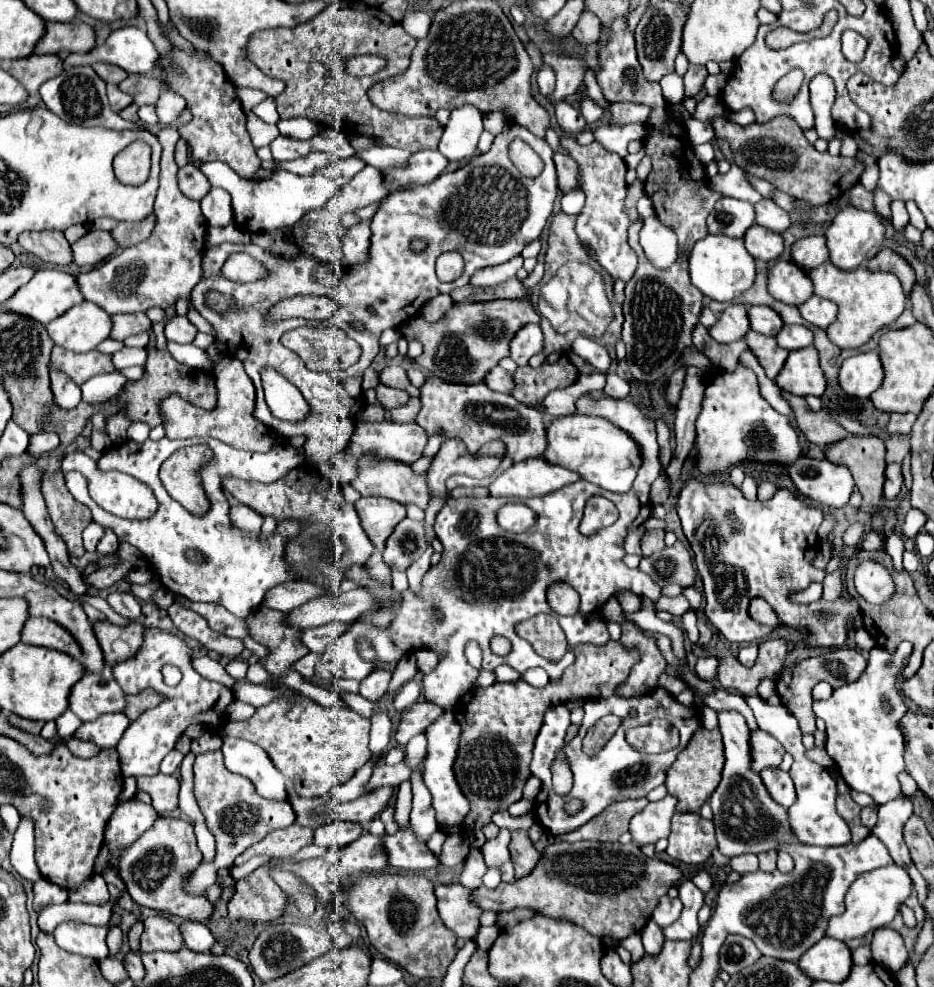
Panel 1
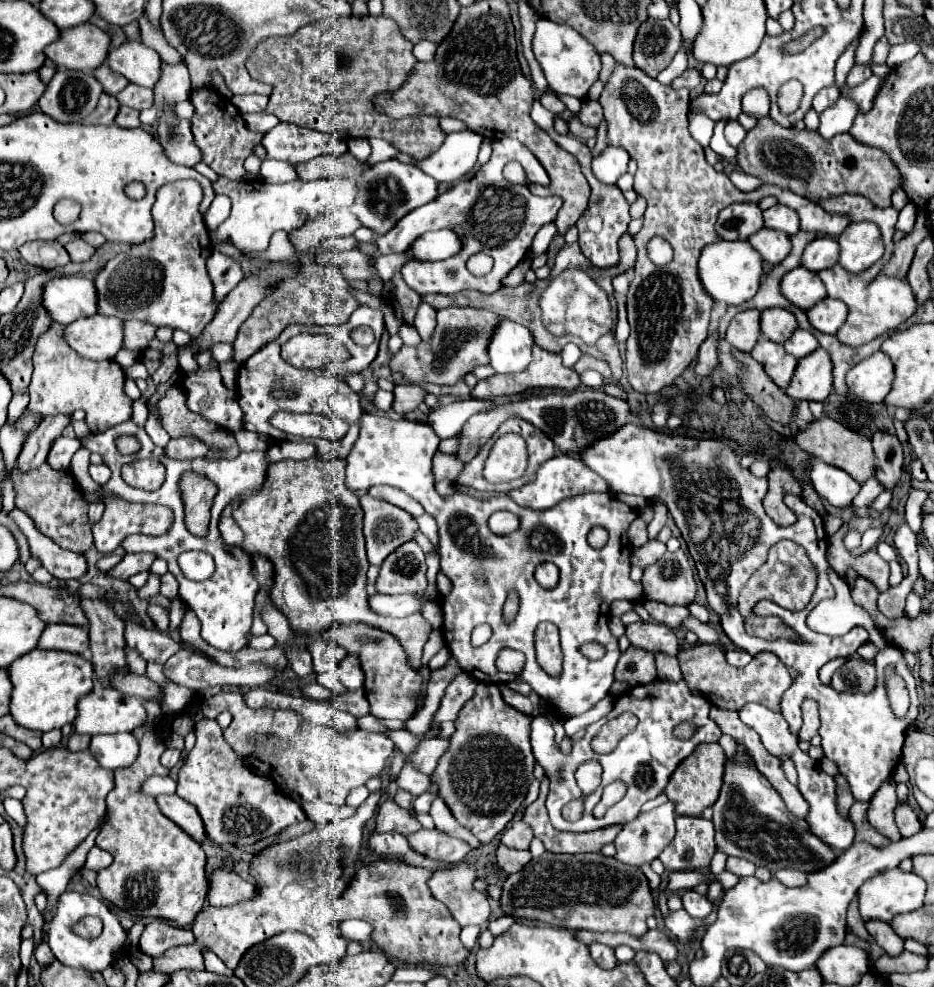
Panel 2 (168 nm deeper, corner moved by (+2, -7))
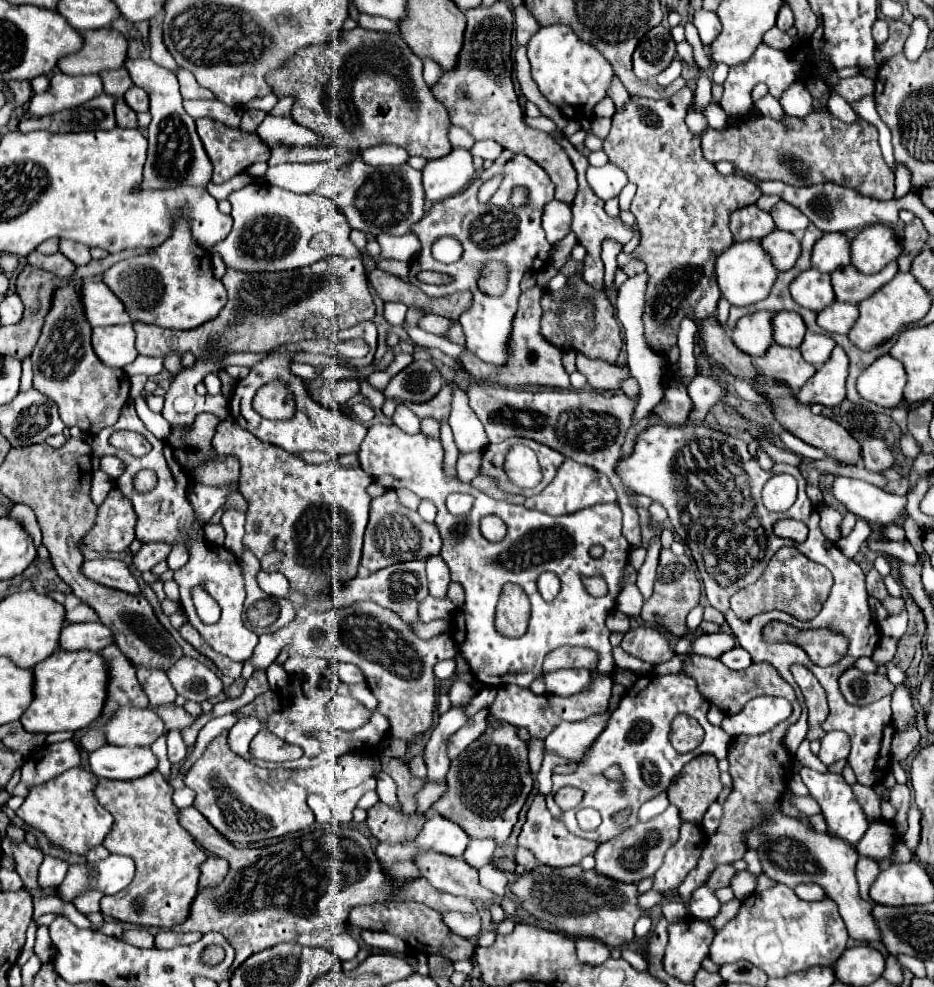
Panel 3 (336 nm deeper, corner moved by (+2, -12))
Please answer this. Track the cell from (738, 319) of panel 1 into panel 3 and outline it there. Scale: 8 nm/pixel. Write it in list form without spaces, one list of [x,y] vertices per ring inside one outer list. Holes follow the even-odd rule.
[[[767,310],[739,318],[735,330],[731,332],[731,340],[735,342],[735,346],[739,350],[747,352],[753,358],[765,354],[773,340],[771,318],[773,318],[773,314]]]

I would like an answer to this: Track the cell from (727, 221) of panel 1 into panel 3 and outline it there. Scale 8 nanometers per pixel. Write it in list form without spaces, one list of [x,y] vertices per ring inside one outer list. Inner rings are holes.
[[[755,204],[737,208],[729,216],[729,230],[733,234],[733,242],[745,242],[745,240],[761,240],[769,232],[775,230],[773,218],[769,212],[759,210]]]

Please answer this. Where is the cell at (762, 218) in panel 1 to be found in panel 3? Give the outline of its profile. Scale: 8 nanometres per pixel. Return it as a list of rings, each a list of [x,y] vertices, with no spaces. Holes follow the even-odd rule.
[[[779,202],[769,214],[773,216],[773,222],[775,222],[775,226],[779,230],[793,232],[793,234],[797,234],[797,232],[801,234],[807,228],[807,224],[809,224],[807,216],[801,214],[795,206],[791,206],[787,202]]]

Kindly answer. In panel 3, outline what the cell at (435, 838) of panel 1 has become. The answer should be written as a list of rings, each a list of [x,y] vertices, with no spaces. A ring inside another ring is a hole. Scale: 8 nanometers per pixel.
[[[385,772],[377,774],[377,794],[389,806],[393,806],[397,810],[403,810],[403,806],[397,802],[397,786],[395,786],[393,778],[389,774],[385,774]]]

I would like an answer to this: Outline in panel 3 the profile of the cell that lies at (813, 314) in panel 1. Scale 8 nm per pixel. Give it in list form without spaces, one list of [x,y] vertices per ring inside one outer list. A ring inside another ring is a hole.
[[[833,302],[831,306],[827,306],[825,310],[821,310],[817,314],[817,324],[831,334],[847,334],[853,326],[853,322],[857,320],[859,310],[853,304],[845,304],[845,302]]]

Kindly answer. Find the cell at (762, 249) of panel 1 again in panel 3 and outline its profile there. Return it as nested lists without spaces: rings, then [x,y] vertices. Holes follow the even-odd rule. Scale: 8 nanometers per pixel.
[[[773,230],[771,234],[767,234],[761,240],[761,246],[771,256],[771,262],[779,272],[793,268],[801,252],[799,238],[795,234],[781,232],[781,230]]]

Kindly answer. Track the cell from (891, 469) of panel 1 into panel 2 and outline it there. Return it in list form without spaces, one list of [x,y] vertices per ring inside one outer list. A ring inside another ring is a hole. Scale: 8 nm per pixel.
[[[877,431],[873,435],[875,449],[875,477],[887,487],[893,489],[903,473],[903,445],[897,435]]]

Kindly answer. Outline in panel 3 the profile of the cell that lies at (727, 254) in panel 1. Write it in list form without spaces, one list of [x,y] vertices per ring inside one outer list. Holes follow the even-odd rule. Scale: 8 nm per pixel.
[[[747,240],[747,242],[735,242],[731,248],[727,248],[715,262],[715,274],[717,284],[721,290],[721,296],[729,300],[733,306],[751,306],[763,298],[769,296],[771,286],[777,278],[777,270],[771,264],[771,258],[765,254],[759,242]]]

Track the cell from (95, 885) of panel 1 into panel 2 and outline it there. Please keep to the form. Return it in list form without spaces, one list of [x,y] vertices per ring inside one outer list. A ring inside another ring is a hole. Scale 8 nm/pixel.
[[[63,893],[59,899],[59,905],[57,905],[57,911],[49,921],[49,947],[55,955],[55,959],[59,959],[63,965],[91,969],[91,971],[103,971],[109,965],[113,965],[117,955],[123,953],[125,929],[119,925],[115,915],[111,915],[107,905],[101,903],[97,897],[91,897],[85,893]],[[87,915],[95,915],[103,921],[103,931],[97,939],[85,939],[73,931],[73,925]]]

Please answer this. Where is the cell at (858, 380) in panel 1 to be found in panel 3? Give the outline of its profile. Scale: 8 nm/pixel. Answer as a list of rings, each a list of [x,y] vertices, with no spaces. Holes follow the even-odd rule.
[[[885,354],[865,370],[857,380],[857,392],[883,408],[893,408],[903,402],[903,386],[907,382],[903,364]]]

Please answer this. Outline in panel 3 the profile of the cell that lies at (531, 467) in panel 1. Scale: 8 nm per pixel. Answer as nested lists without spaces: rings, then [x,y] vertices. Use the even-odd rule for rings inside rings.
[[[565,458],[557,470],[553,482],[547,488],[543,488],[537,496],[527,498],[525,506],[551,514],[551,516],[563,516],[563,514],[571,514],[581,508],[587,508],[593,504],[603,504],[603,502],[617,502],[617,492],[613,490],[609,478],[591,466],[583,466],[571,458]]]

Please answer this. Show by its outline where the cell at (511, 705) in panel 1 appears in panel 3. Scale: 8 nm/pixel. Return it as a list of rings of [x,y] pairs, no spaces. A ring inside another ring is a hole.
[[[487,720],[485,734],[451,760],[447,772],[447,790],[431,806],[433,812],[457,822],[469,838],[493,838],[495,842],[505,842],[517,816],[533,788],[533,778],[527,764],[527,744],[517,738],[517,728],[509,722],[493,726]]]

